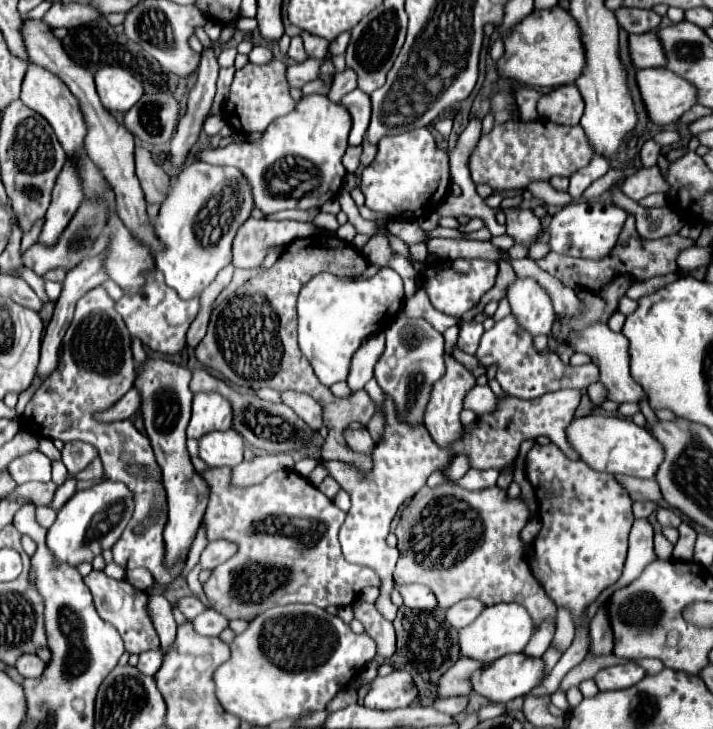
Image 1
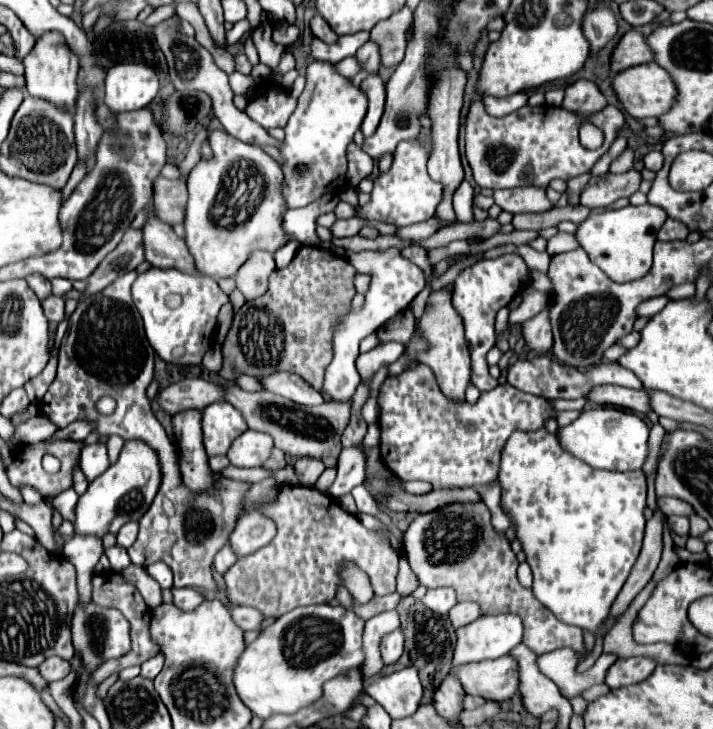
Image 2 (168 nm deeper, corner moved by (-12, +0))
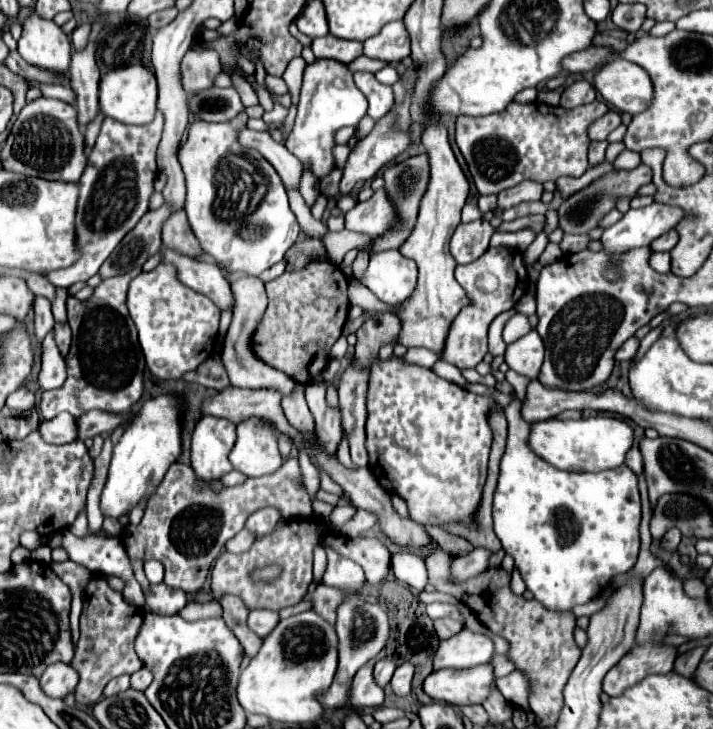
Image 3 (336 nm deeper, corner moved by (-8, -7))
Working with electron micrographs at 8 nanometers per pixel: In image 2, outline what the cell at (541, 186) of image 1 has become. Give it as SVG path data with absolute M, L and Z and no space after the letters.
M630 170L624 174L608 172L606 178L600 180L600 184L586 188L580 200L584 206L590 206L590 208L606 208L618 198L630 198L638 190L640 180L642 178L638 170Z

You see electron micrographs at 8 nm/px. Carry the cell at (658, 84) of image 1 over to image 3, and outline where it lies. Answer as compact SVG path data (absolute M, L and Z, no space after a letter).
M622 57L608 61L594 73L594 87L606 103L620 113L636 115L648 107L652 99L652 81L648 73Z

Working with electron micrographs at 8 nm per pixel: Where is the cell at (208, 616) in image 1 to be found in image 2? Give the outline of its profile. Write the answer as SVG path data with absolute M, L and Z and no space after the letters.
M234 606L228 608L232 620L242 628L242 630L258 630L260 622L262 622L262 614L258 610L252 610L248 606Z

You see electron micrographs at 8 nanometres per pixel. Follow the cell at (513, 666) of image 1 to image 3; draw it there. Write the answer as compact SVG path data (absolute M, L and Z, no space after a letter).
M478 665L472 669L440 669L432 671L422 689L428 697L448 705L474 705L488 697L488 689L494 683L490 665Z

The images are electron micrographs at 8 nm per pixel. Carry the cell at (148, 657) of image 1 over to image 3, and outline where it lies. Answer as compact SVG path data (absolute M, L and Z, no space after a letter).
M140 669L140 671L136 671L136 673L130 675L130 687L132 689L144 691L150 683L152 683L152 673L148 669Z

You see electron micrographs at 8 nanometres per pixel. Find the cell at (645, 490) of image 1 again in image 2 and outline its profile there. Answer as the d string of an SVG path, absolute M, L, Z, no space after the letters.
M662 496L658 498L658 508L662 514L666 516L672 516L672 514L678 514L678 516L690 516L694 510L692 506L688 506L684 500L678 500L678 498L672 498L672 496Z

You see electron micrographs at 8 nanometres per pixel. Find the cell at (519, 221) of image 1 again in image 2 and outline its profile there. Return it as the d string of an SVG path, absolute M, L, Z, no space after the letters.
M510 188L510 190L496 190L494 192L496 204L510 212L510 214L528 214L528 212L546 212L554 204L546 198L544 190L532 188Z

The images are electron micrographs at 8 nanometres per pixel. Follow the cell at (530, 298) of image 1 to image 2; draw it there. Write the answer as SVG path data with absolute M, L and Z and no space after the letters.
M550 302L544 304L544 308L532 316L530 320L522 322L522 334L526 344L538 352L546 354L552 348L552 326L550 326Z

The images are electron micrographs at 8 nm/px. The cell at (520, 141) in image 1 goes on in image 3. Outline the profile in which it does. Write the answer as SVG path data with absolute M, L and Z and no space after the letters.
M600 99L576 107L576 109L564 109L564 107L552 107L540 101L522 105L512 101L506 111L486 115L486 117L458 117L456 119L456 145L462 151L468 169L472 173L472 179L476 183L476 189L480 195L492 195L500 193L512 185L518 185L520 181L532 179L538 183L544 181L556 181L562 175L580 177L590 165L588 165L588 125L596 117L602 117L608 111L608 105Z

